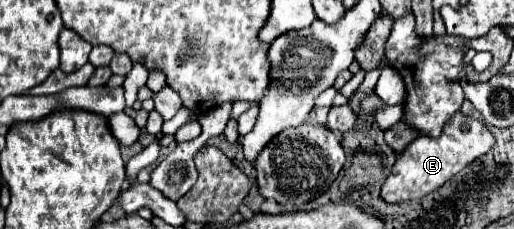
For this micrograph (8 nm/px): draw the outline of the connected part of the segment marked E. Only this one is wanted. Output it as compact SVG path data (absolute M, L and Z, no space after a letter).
M457 113L443 135L437 139L429 139L425 135L419 135L395 161L391 175L383 183L381 189L381 199L385 203L401 203L401 201L411 201L411 199L421 199L437 187L443 187L449 179L453 179L459 171L463 171L469 163L477 161L481 155L485 155L489 149L493 149L493 133L475 119L465 117L463 113Z

